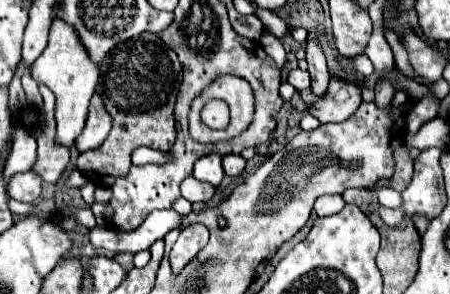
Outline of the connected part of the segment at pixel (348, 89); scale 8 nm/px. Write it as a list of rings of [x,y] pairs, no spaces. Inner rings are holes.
[[[336,75],[330,77],[328,89],[326,89],[326,93],[322,97],[314,95],[312,89],[300,91],[300,97],[306,103],[308,113],[314,115],[320,123],[344,121],[362,103],[360,87],[350,83],[350,81],[346,81],[346,79],[340,79]]]

